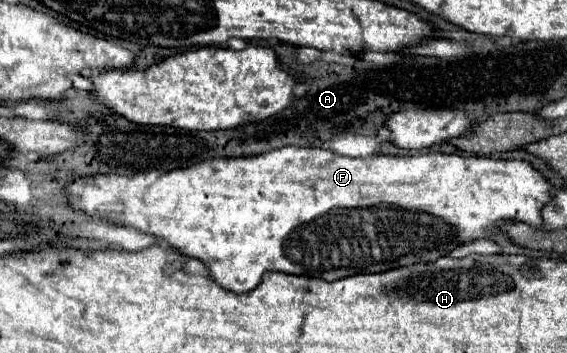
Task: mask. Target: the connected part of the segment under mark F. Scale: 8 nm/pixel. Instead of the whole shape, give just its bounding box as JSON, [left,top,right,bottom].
[65,147,551,293]

